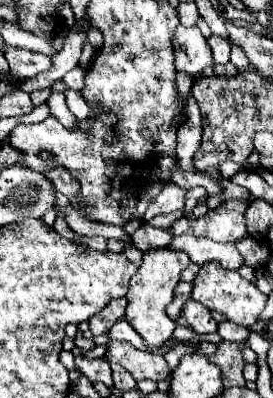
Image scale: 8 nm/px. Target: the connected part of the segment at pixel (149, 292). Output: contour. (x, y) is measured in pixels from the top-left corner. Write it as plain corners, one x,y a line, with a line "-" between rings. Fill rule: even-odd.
156,249
144,253
144,265
138,269
138,273
130,281
130,291
126,293
128,307
124,313
124,319
134,327
136,333
150,345
150,347
162,347
164,341
168,341
176,329
176,323
166,315
168,303
174,299
174,287
180,281
180,273
188,267
190,257
184,251
172,251
172,249

